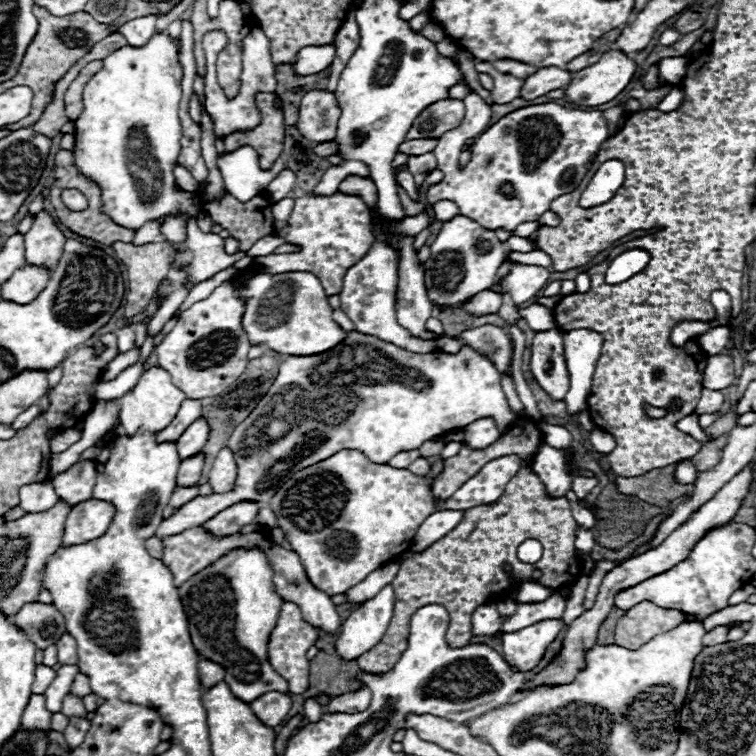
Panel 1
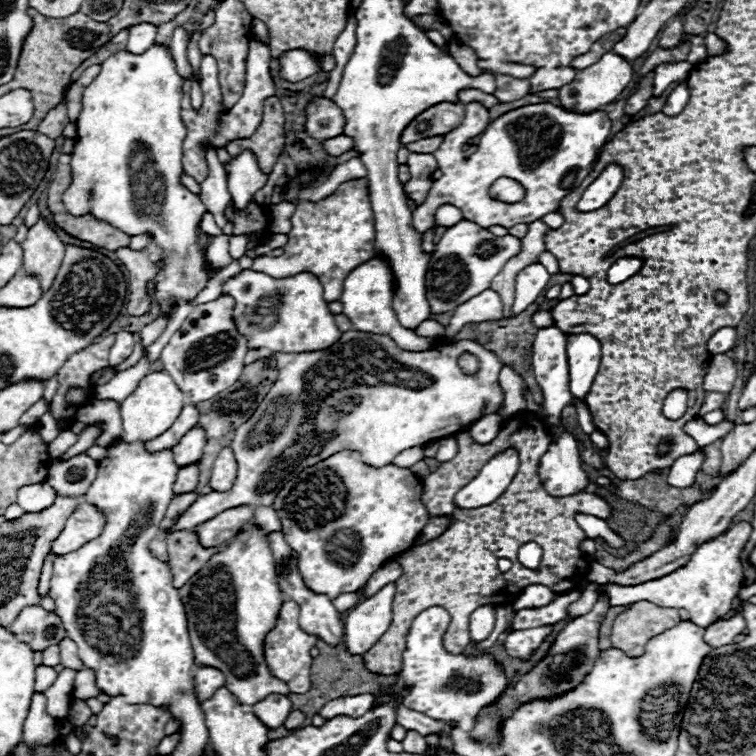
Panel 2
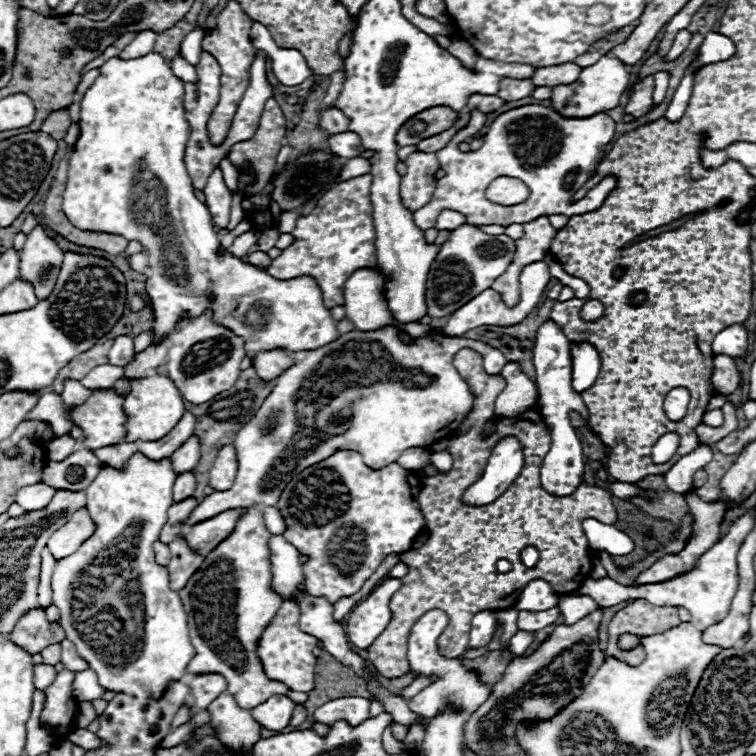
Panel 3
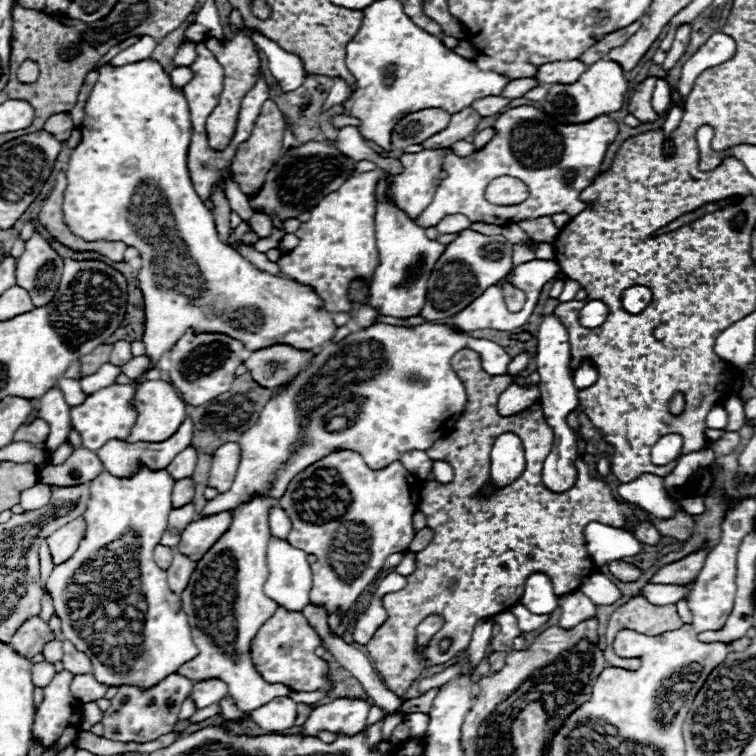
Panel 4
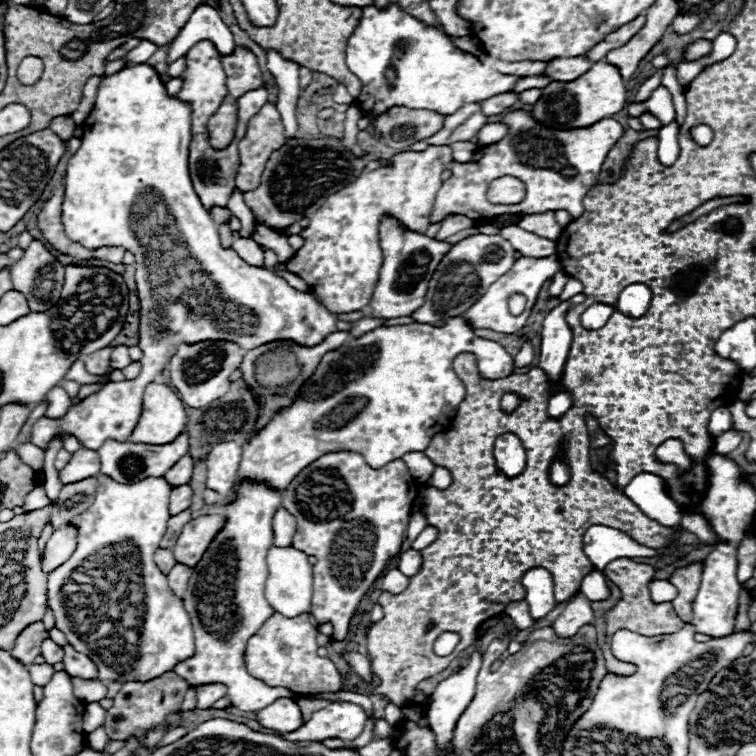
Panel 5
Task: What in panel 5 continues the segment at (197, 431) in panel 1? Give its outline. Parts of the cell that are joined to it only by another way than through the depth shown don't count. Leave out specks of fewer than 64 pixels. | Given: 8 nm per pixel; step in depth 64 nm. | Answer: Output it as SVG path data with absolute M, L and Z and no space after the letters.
M186 454L182 460L178 460L178 464L174 464L166 474L166 482L170 484L170 488L176 488L178 484L188 484L190 482L190 476L192 476L192 468L194 468L194 462L192 458Z

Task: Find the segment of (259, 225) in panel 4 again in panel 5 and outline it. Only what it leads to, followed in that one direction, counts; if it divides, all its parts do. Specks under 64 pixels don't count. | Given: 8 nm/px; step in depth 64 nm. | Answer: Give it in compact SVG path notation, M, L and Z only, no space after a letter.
M256 224L256 226L254 226L252 238L254 238L262 248L268 248L268 250L272 250L274 254L278 254L278 260L280 260L280 262L286 262L286 260L290 260L290 258L296 254L296 250L288 244L288 238L286 238L284 234L278 234L278 232L266 228L264 224L260 224L260 226Z

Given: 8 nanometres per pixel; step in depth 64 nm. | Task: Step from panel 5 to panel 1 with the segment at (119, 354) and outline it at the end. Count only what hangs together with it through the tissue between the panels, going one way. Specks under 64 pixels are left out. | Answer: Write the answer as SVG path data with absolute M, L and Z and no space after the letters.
M120 328L116 330L118 336L118 352L128 352L134 348L134 330L132 328Z

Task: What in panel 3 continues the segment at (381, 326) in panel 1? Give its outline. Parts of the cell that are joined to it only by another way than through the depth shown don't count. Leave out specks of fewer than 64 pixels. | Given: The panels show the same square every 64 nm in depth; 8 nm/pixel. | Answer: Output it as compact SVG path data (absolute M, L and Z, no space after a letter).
M356 270L344 284L344 308L346 318L354 322L358 330L376 330L392 326L394 316L388 312L382 298L382 274L374 270Z

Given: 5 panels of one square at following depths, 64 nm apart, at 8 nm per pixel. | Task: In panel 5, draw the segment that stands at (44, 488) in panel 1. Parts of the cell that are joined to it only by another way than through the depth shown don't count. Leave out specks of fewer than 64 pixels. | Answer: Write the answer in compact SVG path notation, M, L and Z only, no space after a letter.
M38 484L30 496L26 496L26 504L24 504L24 510L38 510L38 508L44 508L48 506L48 496L44 492L44 486Z

